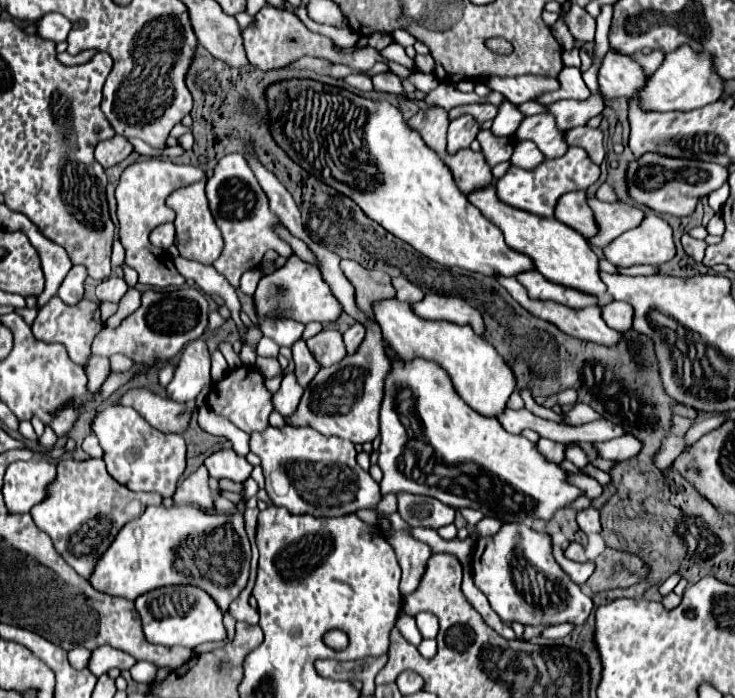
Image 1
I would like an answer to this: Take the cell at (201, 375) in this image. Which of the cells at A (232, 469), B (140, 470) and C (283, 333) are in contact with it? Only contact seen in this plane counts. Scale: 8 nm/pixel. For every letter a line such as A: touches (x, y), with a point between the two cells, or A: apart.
A: apart
B: apart
C: apart

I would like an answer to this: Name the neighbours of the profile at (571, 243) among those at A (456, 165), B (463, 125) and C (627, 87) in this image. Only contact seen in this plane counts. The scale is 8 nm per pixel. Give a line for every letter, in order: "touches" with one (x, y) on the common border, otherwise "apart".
A: touches (480, 189)
B: apart
C: apart

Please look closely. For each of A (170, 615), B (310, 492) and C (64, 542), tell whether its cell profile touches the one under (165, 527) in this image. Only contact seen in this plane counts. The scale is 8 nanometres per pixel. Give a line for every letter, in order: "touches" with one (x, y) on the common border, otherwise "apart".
A: touches (185, 584)
B: apart
C: touches (116, 536)

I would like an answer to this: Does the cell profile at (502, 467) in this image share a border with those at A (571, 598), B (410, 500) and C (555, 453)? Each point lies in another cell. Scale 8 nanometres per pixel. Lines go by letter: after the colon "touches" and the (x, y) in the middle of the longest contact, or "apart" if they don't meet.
A: touches (513, 521)
B: touches (428, 496)
C: touches (544, 455)

